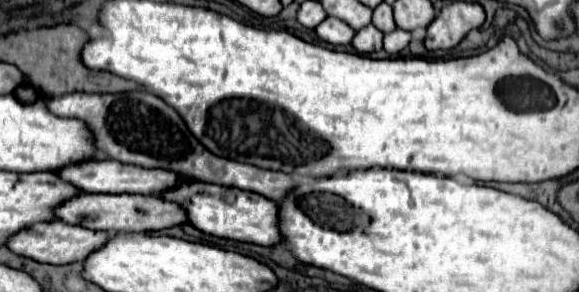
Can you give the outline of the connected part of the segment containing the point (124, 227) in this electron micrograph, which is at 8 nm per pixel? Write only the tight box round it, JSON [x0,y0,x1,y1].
[54,193,186,233]

